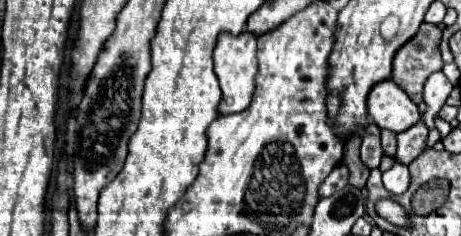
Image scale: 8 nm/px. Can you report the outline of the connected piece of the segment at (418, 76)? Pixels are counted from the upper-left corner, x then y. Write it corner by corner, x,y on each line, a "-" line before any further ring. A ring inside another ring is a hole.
422,23
418,33
394,55
392,79
398,81
402,89
406,89
414,103
422,103
426,79
434,71
440,71
444,65
440,55
440,39
442,31
438,29
438,25

